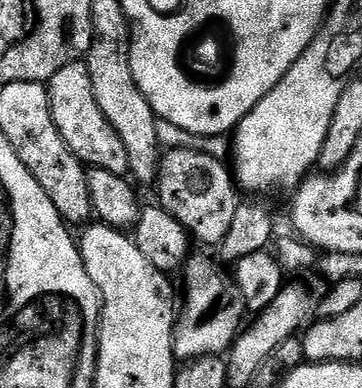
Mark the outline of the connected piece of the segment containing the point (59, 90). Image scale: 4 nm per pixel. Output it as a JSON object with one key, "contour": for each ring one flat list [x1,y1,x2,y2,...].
{"contour":[[77,61,70,65,62,65,62,69,54,73,54,77,48,80,46,86,54,125,64,144,80,158,81,163,89,168,101,167,115,175,127,176,126,147,122,145,118,133,114,133,110,121,106,121,102,109,98,109,98,101,94,101,94,89,87,62]]}

